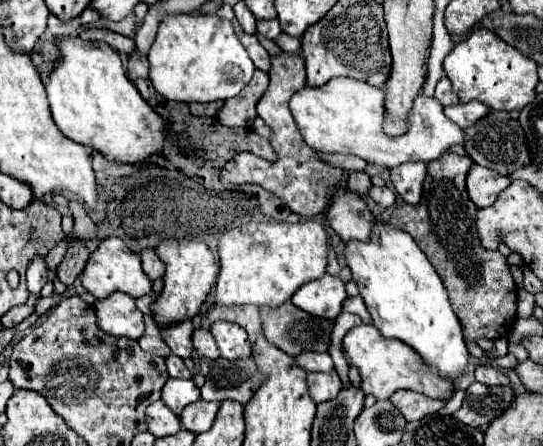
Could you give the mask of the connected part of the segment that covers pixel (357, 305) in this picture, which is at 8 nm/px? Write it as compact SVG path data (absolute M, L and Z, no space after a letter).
M352 296L352 298L348 298L348 300L344 302L344 308L342 308L342 310L346 310L346 312L354 312L354 314L362 316L362 320L364 320L366 324L370 322L370 314L366 312L364 302L362 302L362 298L360 298L360 296Z

